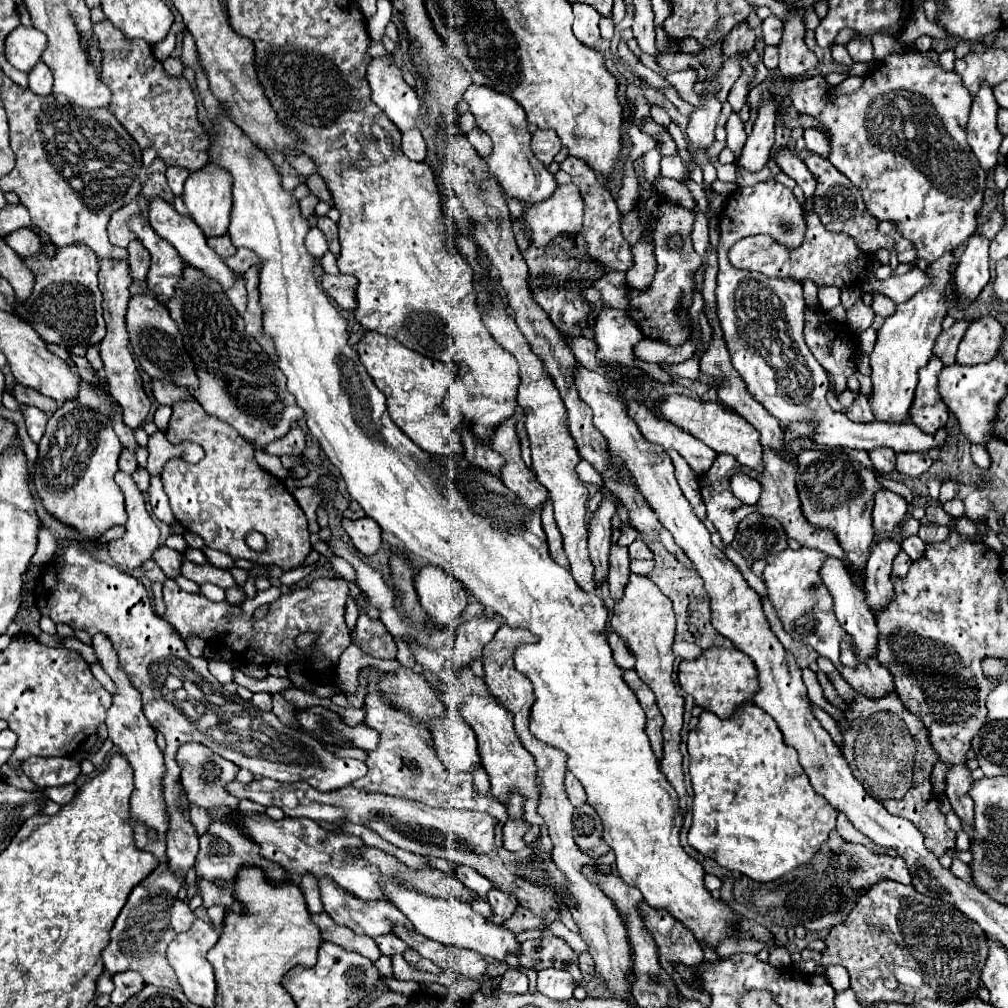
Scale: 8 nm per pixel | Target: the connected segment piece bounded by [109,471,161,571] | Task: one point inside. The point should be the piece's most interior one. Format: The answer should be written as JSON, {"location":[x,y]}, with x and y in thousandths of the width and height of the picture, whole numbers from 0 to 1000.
{"location":[140,534]}

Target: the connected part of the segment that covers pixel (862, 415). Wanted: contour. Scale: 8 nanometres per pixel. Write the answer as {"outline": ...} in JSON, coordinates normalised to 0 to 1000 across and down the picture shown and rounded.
{"outline":[[[850,390],[850,396],[846,398],[846,402],[840,406],[840,410],[838,410],[842,416],[846,416],[846,418],[866,418],[866,410],[864,410],[864,406],[862,406],[862,396],[858,394],[858,392],[854,392],[854,390]]]}

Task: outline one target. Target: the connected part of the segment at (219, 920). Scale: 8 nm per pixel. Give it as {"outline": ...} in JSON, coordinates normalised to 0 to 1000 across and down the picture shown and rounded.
{"outline":[[[209,900],[209,902],[205,902],[205,910],[209,912],[211,920],[213,920],[215,924],[219,924],[219,920],[221,920],[221,912],[223,912],[223,904],[221,904],[221,900]]]}

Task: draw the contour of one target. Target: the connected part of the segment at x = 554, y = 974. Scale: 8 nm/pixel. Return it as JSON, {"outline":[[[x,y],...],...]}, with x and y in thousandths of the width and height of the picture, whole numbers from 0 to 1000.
{"outline":[[[539,961],[533,967],[535,967],[533,983],[539,985],[541,989],[547,989],[547,991],[553,991],[553,993],[568,989],[568,981],[572,979],[572,975],[568,973],[568,969],[563,963]]]}

